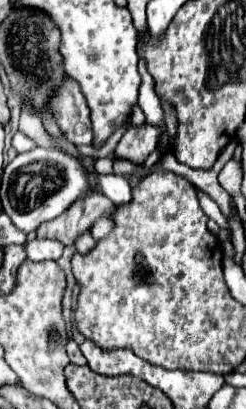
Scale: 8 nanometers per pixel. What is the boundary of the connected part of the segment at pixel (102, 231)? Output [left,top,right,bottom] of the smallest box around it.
[91,220,113,240]

